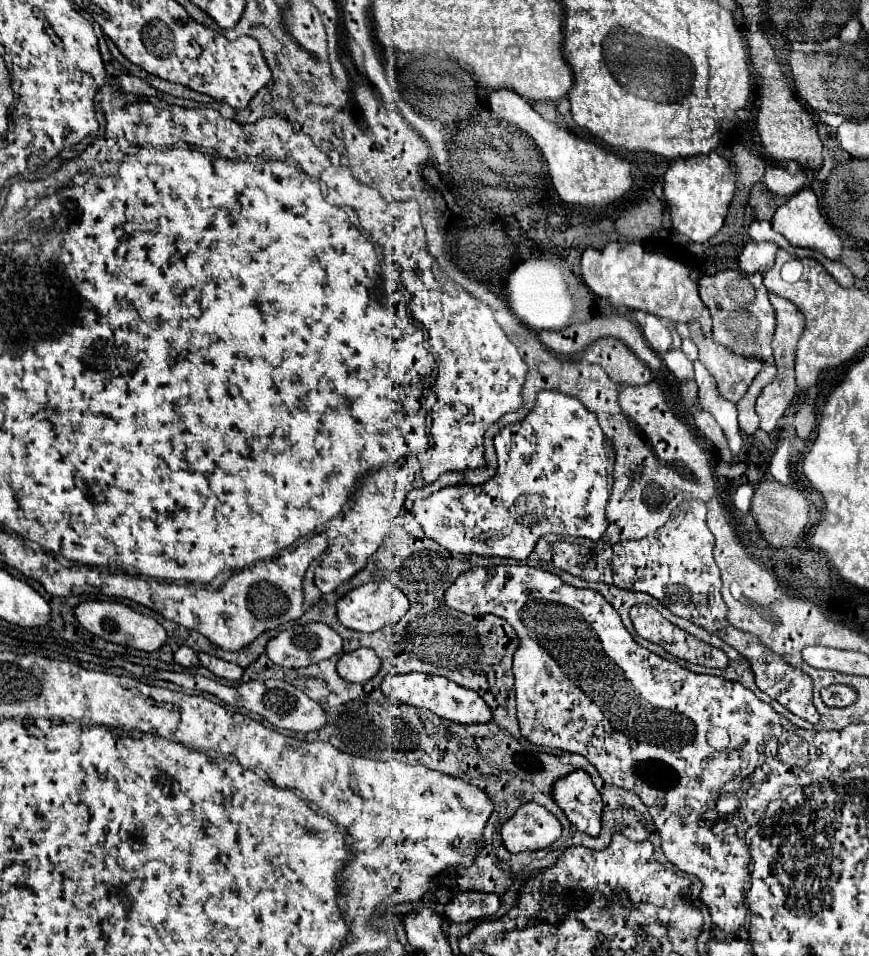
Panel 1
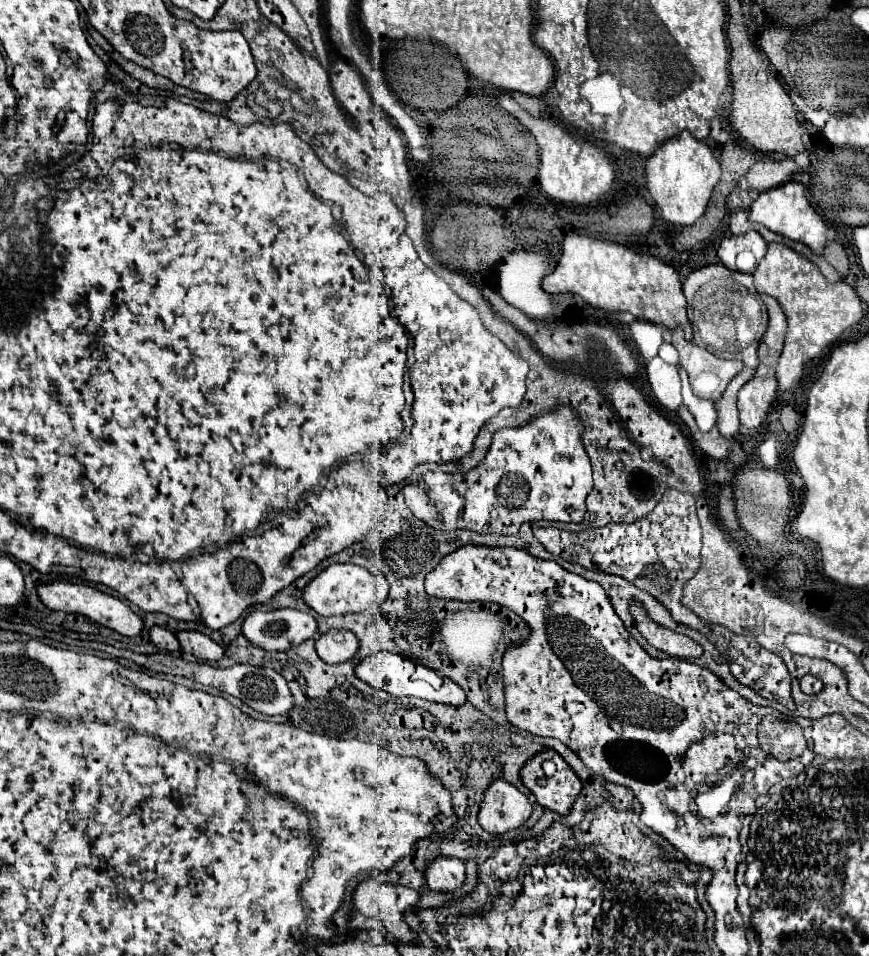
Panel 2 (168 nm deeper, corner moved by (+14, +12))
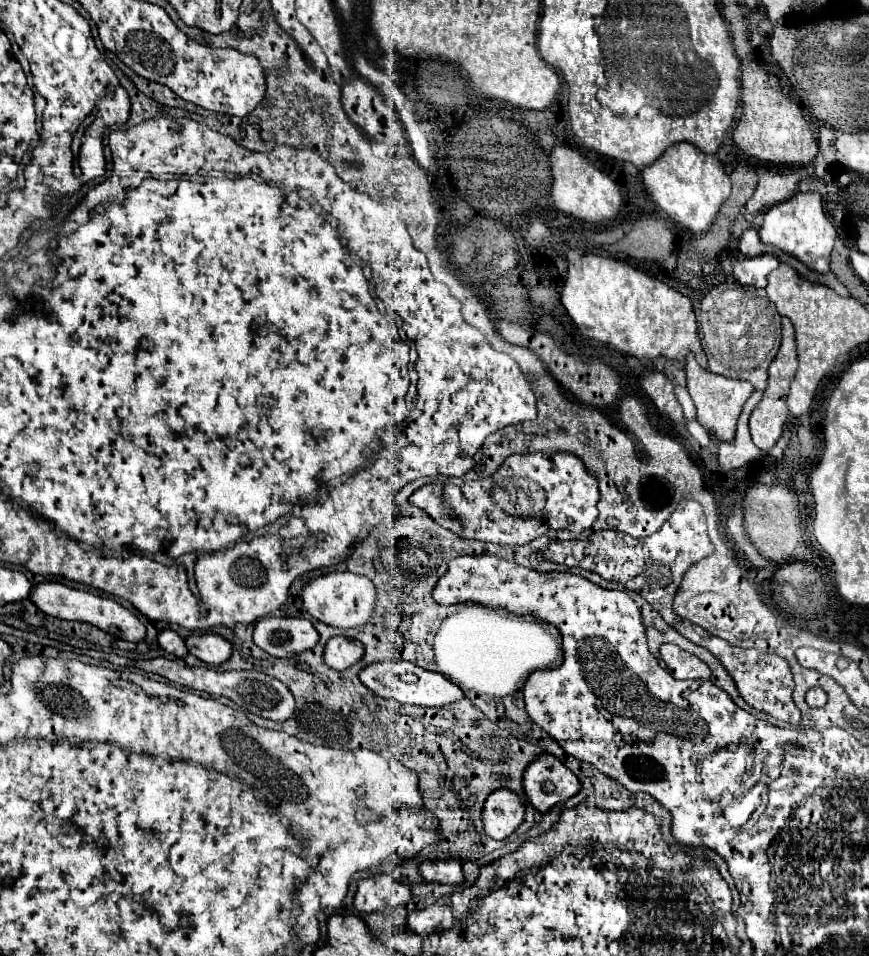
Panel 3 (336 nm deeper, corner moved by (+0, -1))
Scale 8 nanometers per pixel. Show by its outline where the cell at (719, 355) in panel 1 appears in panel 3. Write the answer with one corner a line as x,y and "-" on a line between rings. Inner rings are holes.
690,352
686,356
686,378
688,378
688,392
696,404
698,410
698,422
708,428
714,430
718,434
720,440
732,440
734,432
736,432
736,420
740,416
742,404
746,402
746,398
752,394
754,386
748,380
732,380
726,376
718,376
706,368
702,368
694,354

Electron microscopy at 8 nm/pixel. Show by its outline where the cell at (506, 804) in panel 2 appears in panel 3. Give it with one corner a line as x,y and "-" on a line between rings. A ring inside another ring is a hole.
508,788
492,792
484,802
484,830
494,840
506,840
524,822
526,808
518,794

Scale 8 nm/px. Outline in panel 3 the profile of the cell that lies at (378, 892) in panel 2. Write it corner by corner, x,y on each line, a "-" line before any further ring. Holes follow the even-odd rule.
388,874
366,878
358,882
354,908
358,912
384,912
398,906
406,906
412,900
410,886
396,882

